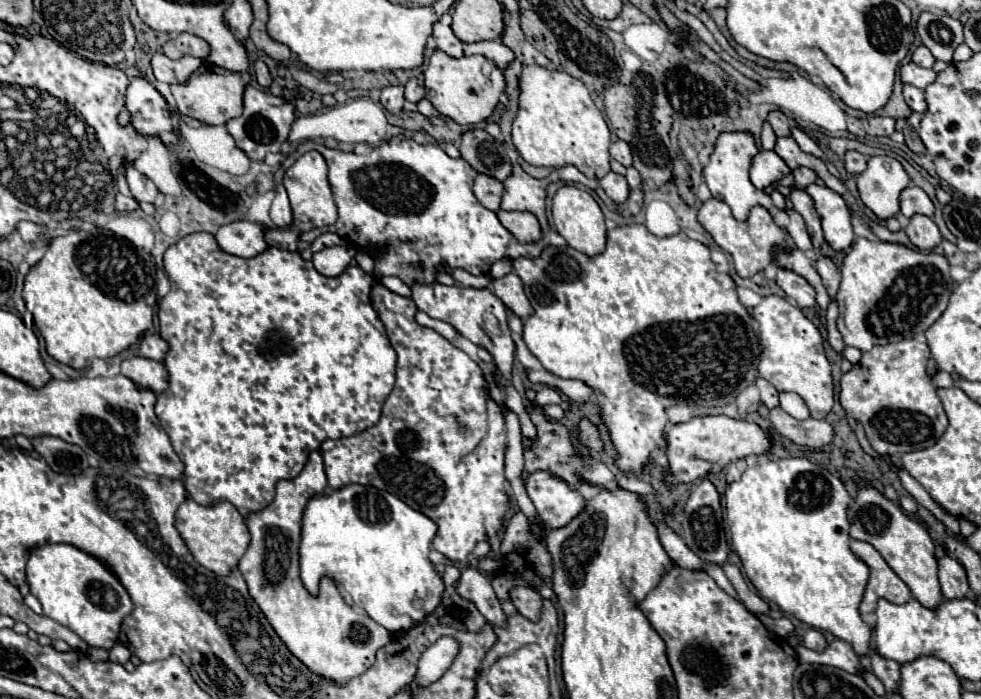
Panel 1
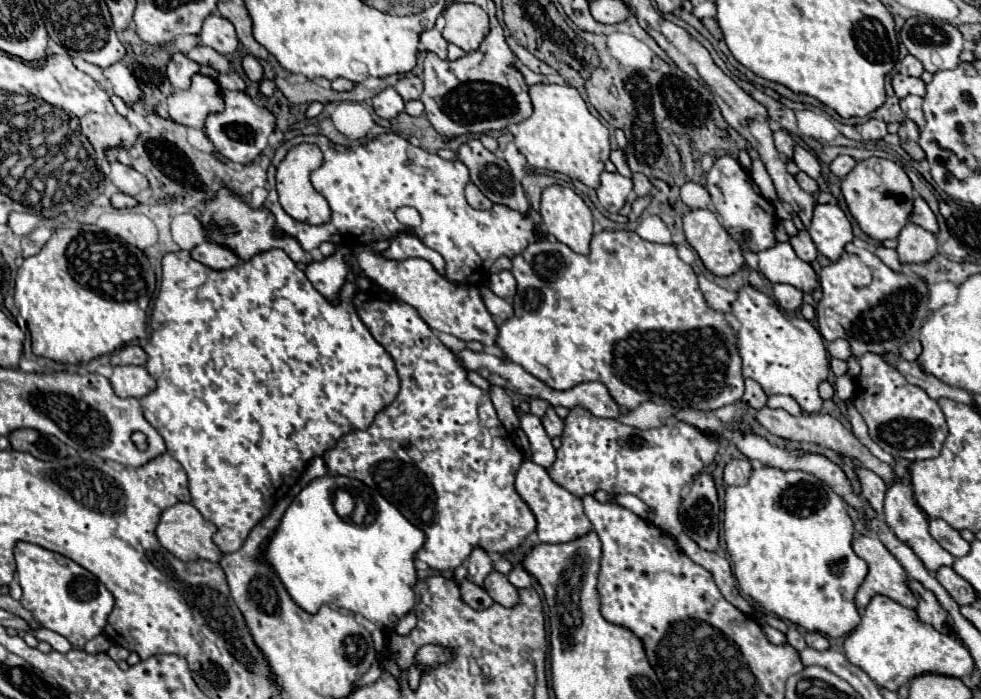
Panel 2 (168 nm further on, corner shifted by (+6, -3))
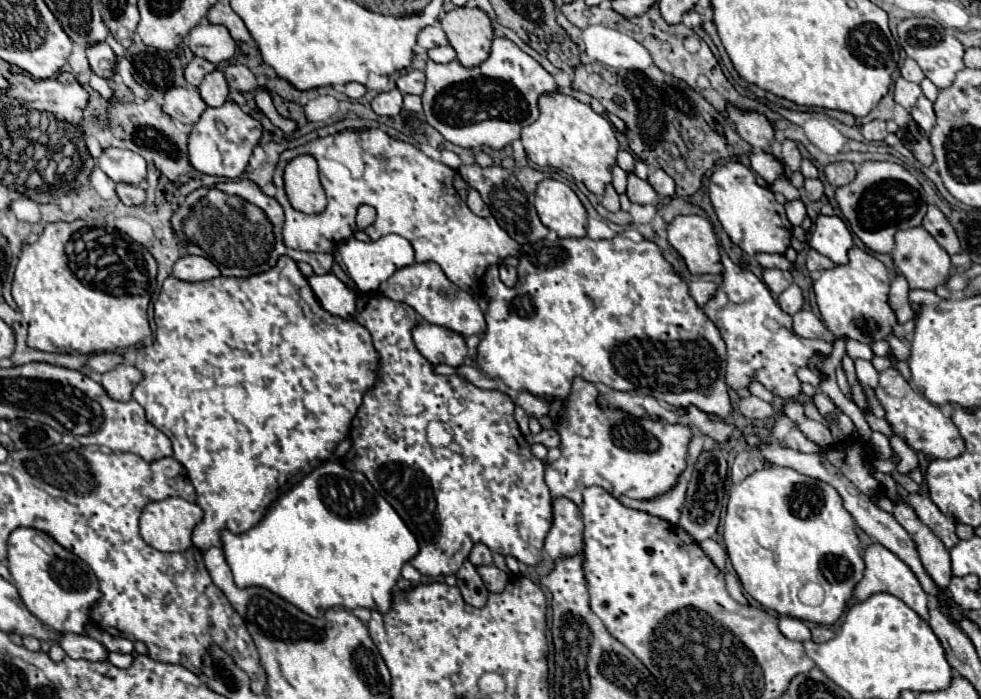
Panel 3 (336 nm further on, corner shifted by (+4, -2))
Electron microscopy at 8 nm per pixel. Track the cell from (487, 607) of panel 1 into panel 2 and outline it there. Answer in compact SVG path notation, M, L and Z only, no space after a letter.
M476 548L468 562L466 562L466 568L468 568L468 576L466 580L476 584L476 586L482 586L484 584L484 578L492 572L492 560L486 556L486 552L482 548Z

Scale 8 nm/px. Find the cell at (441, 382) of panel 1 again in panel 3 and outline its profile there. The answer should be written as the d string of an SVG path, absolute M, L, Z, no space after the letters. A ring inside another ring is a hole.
M382 293L362 295L362 301L364 305L360 305L358 297L354 319L370 331L380 367L374 387L364 393L362 405L352 421L350 437L354 451L342 457L342 465L350 471L358 469L364 473L372 487L402 517L420 545L410 565L422 575L454 575L476 543L488 545L494 553L514 555L526 565L540 563L544 537L552 527L552 495L544 483L542 461L532 455L530 445L514 421L514 401L502 391L478 389L458 375L444 377L432 373L432 365L420 355L410 335L412 327L418 325L418 313L410 305L392 301ZM430 421L450 423L454 439L448 447L428 443L426 425Z

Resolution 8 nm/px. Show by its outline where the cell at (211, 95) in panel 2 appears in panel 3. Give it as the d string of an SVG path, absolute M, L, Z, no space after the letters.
M172 87L164 95L162 109L172 119L194 125L206 109L206 103L200 99L198 91L192 91L188 87Z

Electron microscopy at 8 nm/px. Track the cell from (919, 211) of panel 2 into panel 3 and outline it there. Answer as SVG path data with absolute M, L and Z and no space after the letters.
M936 205L928 207L928 213L926 213L926 219L924 219L922 227L936 239L936 243L948 255L956 255L956 253L962 251L960 249L960 239L958 239L954 227L950 225L950 221L946 219L946 215Z

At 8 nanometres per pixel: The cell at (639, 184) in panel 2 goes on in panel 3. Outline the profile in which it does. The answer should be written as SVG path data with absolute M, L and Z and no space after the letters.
M652 169L648 181L652 183L652 187L654 187L654 189L658 191L658 195L662 195L662 197L672 197L674 191L676 191L674 179L672 179L666 171L662 171L662 169Z

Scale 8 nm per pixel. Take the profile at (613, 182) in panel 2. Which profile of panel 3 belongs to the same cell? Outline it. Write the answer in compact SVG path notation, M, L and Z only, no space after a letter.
M612 185L606 187L606 193L600 197L600 203L608 209L608 211L620 211L620 201L618 201L618 193L614 191Z

